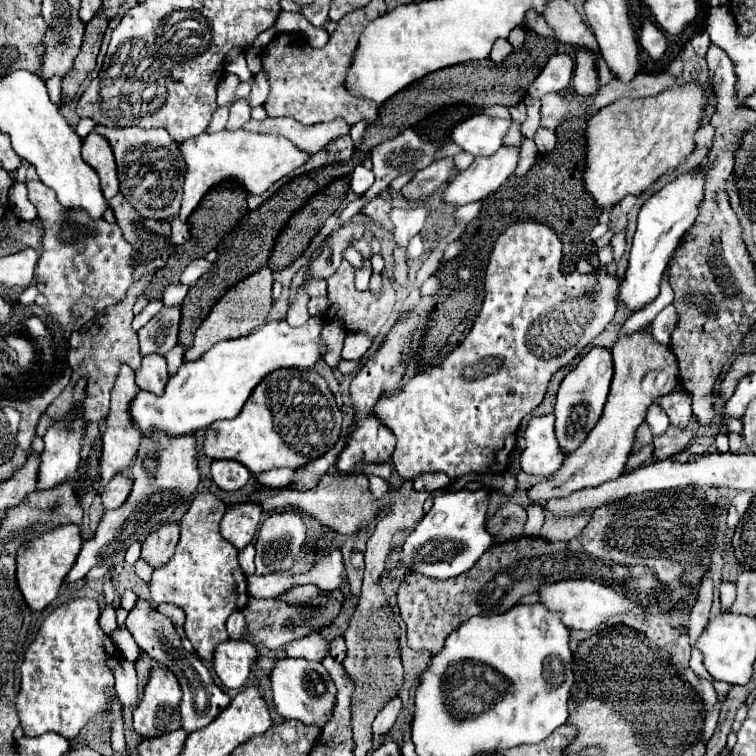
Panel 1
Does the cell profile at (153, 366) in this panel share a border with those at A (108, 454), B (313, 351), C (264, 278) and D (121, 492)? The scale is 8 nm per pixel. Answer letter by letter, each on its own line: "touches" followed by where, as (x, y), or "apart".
A: touches (136, 382)
B: touches (155, 393)
C: apart
D: apart

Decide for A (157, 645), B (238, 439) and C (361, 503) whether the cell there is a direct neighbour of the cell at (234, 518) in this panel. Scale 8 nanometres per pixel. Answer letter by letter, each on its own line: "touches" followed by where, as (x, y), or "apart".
A: apart
B: apart
C: touches (261, 507)

